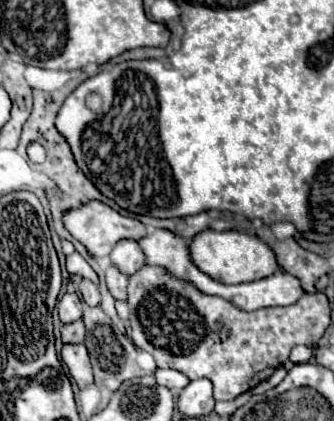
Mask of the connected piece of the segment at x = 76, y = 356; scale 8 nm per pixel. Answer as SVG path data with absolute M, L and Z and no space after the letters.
M65 343L61 349L61 359L69 367L69 373L79 387L87 387L93 381L89 353L83 343Z

